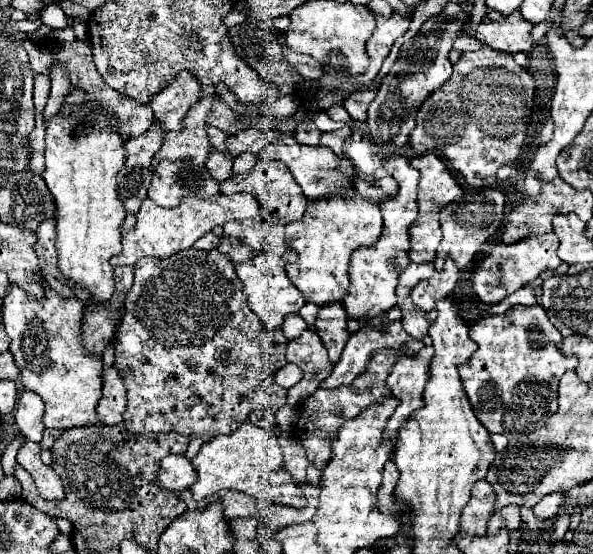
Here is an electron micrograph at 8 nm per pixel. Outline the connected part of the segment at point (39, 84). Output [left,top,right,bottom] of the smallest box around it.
[35,76,49,112]

